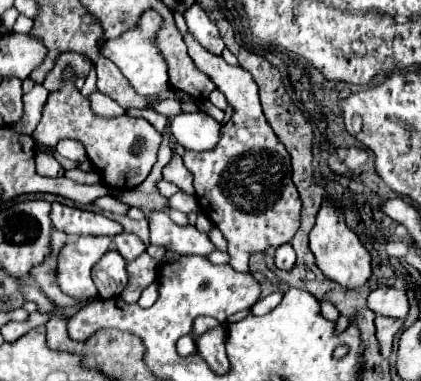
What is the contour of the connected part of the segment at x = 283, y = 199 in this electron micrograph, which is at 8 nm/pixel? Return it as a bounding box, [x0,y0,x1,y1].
[184,33,302,273]

